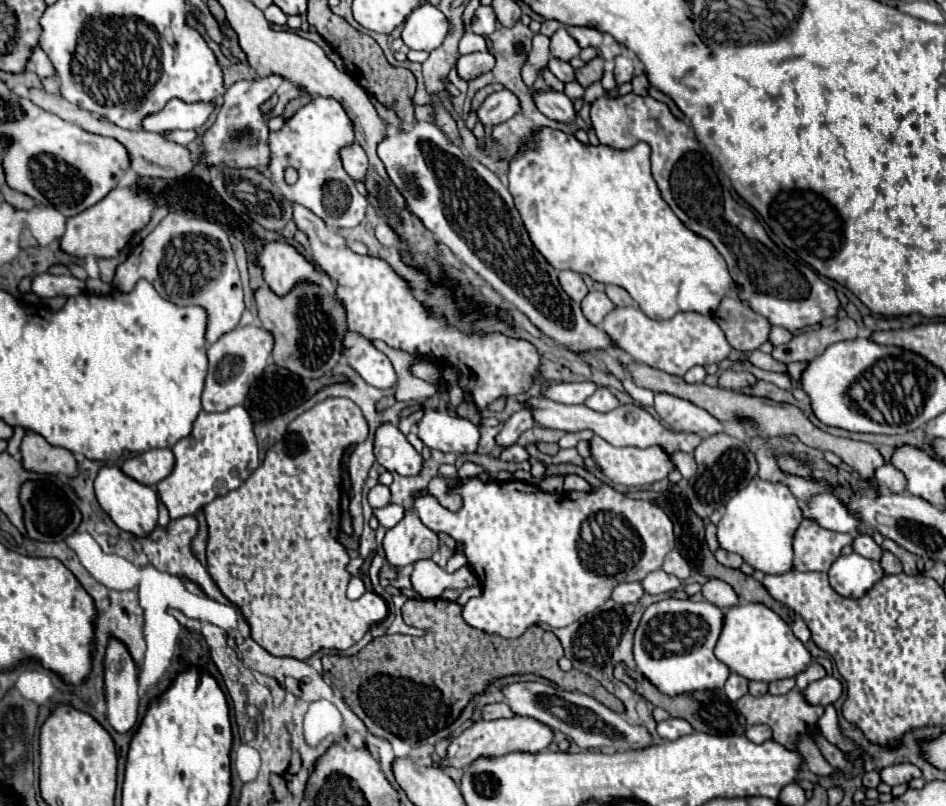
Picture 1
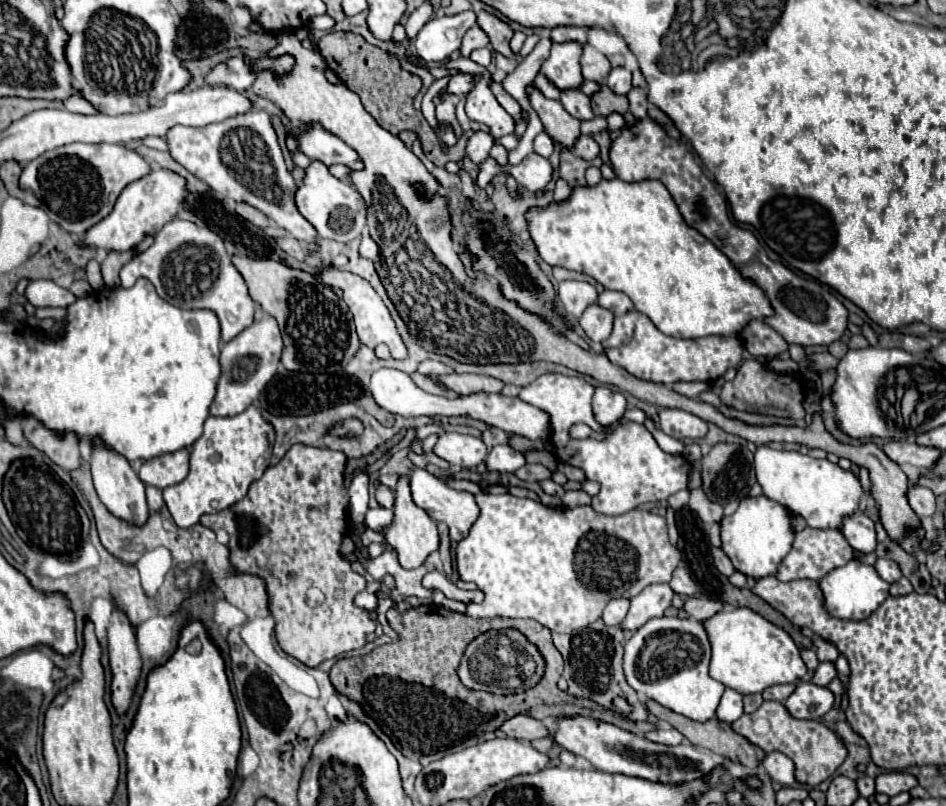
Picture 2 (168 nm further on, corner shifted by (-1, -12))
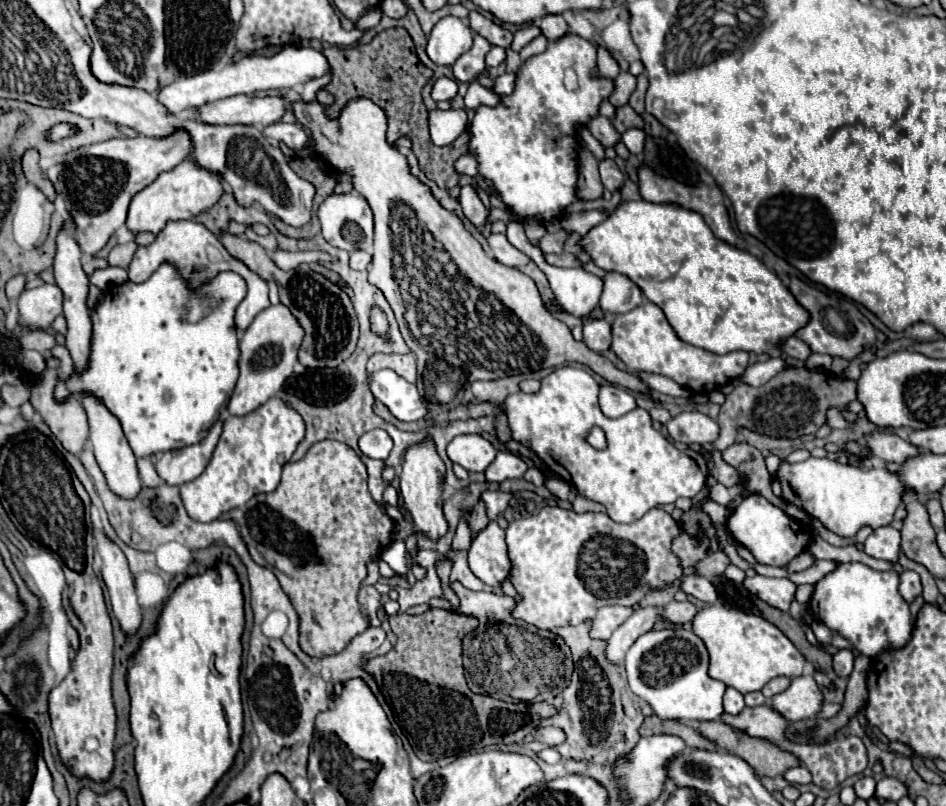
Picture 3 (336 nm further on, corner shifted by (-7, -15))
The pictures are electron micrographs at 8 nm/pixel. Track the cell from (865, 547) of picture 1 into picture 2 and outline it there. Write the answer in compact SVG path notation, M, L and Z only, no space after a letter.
M882 557L876 559L876 571L878 571L878 575L880 575L884 581L888 581L888 583L894 583L894 581L898 581L898 579L902 577L898 565L896 565L894 561L882 559Z

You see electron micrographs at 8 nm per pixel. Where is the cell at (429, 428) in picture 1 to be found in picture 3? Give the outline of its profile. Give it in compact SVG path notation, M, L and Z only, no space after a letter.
M464 434L448 444L448 456L470 472L484 472L494 462L496 450L480 434Z

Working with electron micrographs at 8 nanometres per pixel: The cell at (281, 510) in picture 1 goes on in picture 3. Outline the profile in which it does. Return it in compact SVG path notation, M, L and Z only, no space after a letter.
M322 440L312 444L302 460L284 466L282 482L274 492L256 494L248 504L226 514L236 520L252 558L260 566L274 570L282 590L290 596L300 614L300 646L312 658L340 652L340 648L346 648L354 636L370 626L368 616L360 610L358 590L368 574L366 562L378 558L380 550L392 544L396 522L372 500L366 480L364 462L348 444Z

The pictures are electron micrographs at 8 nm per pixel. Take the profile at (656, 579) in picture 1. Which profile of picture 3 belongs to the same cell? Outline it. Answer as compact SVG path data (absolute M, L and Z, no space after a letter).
M640 608L636 610L620 628L616 628L616 632L608 638L606 642L606 660L610 664L622 666L624 664L624 656L628 652L628 648L642 636L646 634L654 622L660 618L660 610L658 608Z

